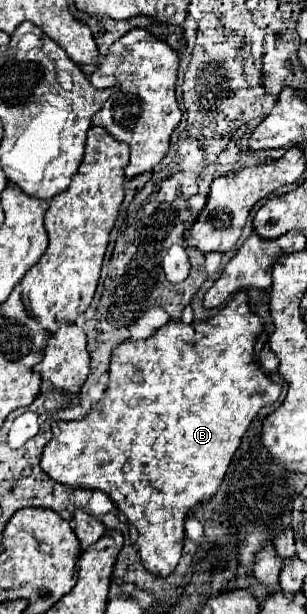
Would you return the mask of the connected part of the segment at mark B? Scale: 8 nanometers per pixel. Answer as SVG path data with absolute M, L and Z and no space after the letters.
M238 292L226 308L222 308L218 314L214 314L208 320L194 320L192 324L184 324L180 320L170 320L166 326L162 326L154 336L146 338L146 340L126 340L122 342L114 354L112 354L112 362L110 362L110 380L106 386L104 396L96 402L96 406L82 418L76 422L52 422L52 440L46 444L40 466L42 470L54 478L56 482L62 482L66 486L86 486L90 490L102 490L106 492L112 502L118 506L120 512L124 512L124 516L128 518L130 524L134 524L138 528L138 554L144 562L144 568L152 574L158 576L168 576L182 554L182 544L184 544L184 520L186 516L198 508L202 502L210 500L214 496L214 492L218 490L218 484L222 484L224 474L232 462L232 456L236 452L236 448L242 442L244 432L248 430L252 418L260 412L260 408L264 408L270 402L276 402L282 386L276 384L254 360L254 344L258 340L258 336L264 332L264 318L256 316L250 308L248 302L248 294L246 292Z

